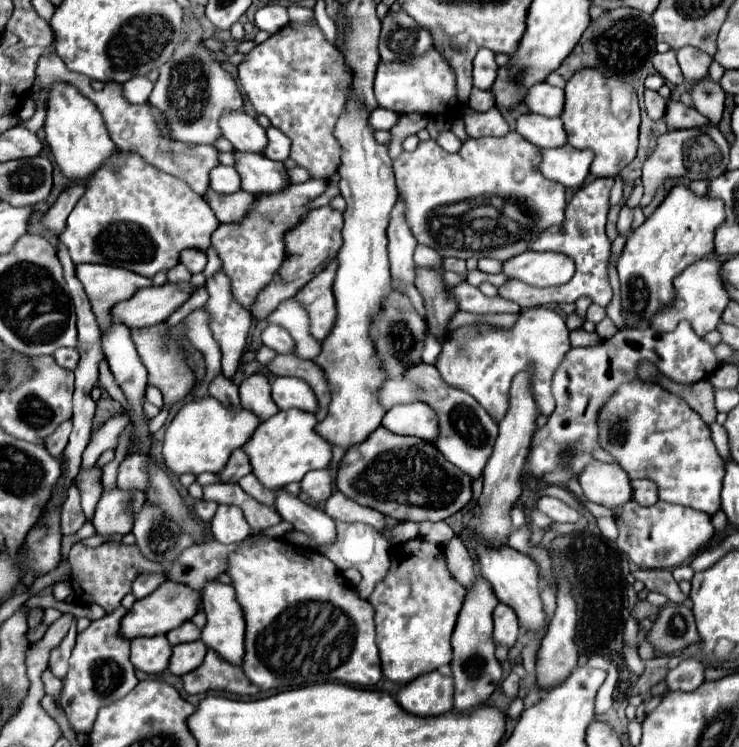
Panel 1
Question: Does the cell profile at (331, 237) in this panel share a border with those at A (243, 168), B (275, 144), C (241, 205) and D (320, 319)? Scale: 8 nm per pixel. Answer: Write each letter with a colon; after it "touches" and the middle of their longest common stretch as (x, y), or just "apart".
A: apart
B: apart
C: apart
D: touches (311, 279)

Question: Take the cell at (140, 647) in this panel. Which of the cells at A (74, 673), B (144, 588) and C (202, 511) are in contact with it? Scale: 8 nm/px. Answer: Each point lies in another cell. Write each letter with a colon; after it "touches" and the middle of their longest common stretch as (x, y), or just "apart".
A: touches (129, 657)
B: apart
C: apart

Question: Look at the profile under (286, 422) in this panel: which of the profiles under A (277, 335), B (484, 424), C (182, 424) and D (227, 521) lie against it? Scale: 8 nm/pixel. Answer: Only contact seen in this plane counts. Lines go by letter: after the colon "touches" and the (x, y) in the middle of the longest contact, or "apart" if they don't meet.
A: apart
B: apart
C: touches (251, 435)
D: apart

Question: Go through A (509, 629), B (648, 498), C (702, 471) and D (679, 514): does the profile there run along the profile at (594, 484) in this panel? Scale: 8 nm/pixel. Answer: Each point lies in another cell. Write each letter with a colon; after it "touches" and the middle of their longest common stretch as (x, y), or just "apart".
A: apart
B: touches (632, 489)
C: touches (624, 470)
D: touches (623, 505)

